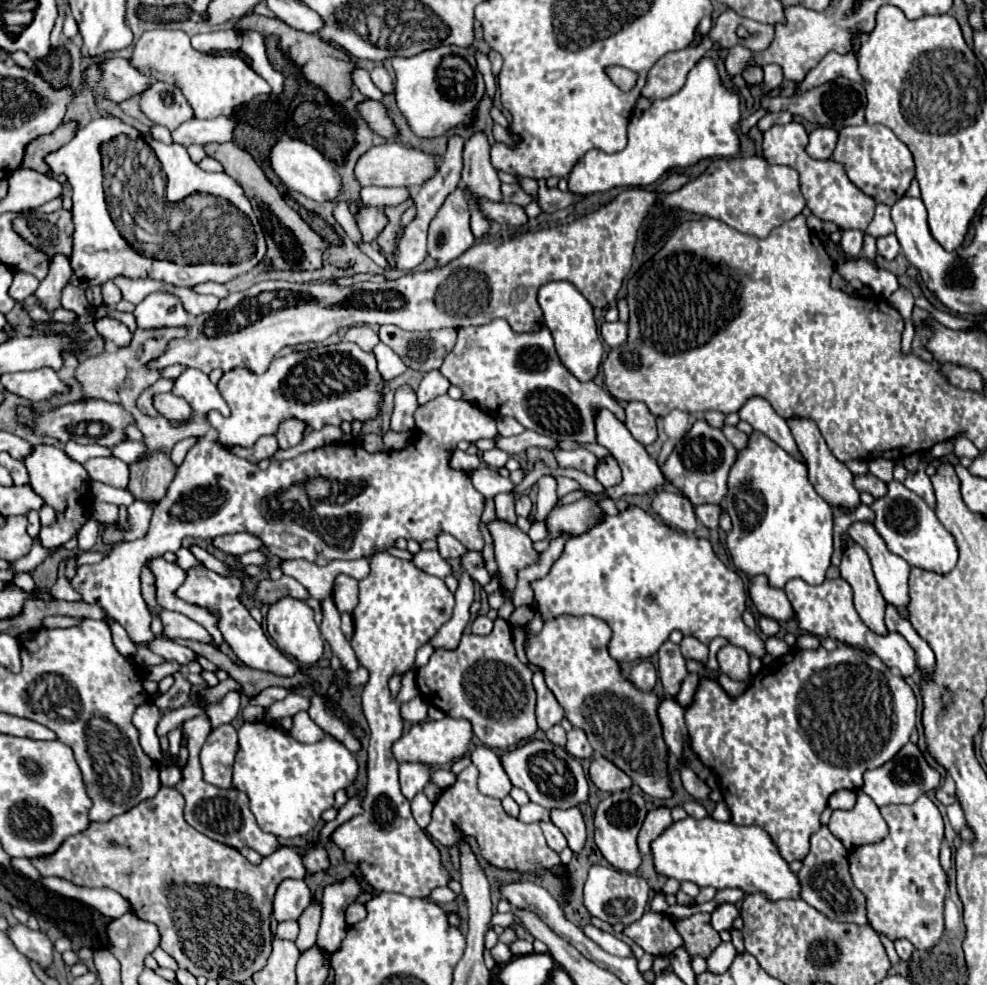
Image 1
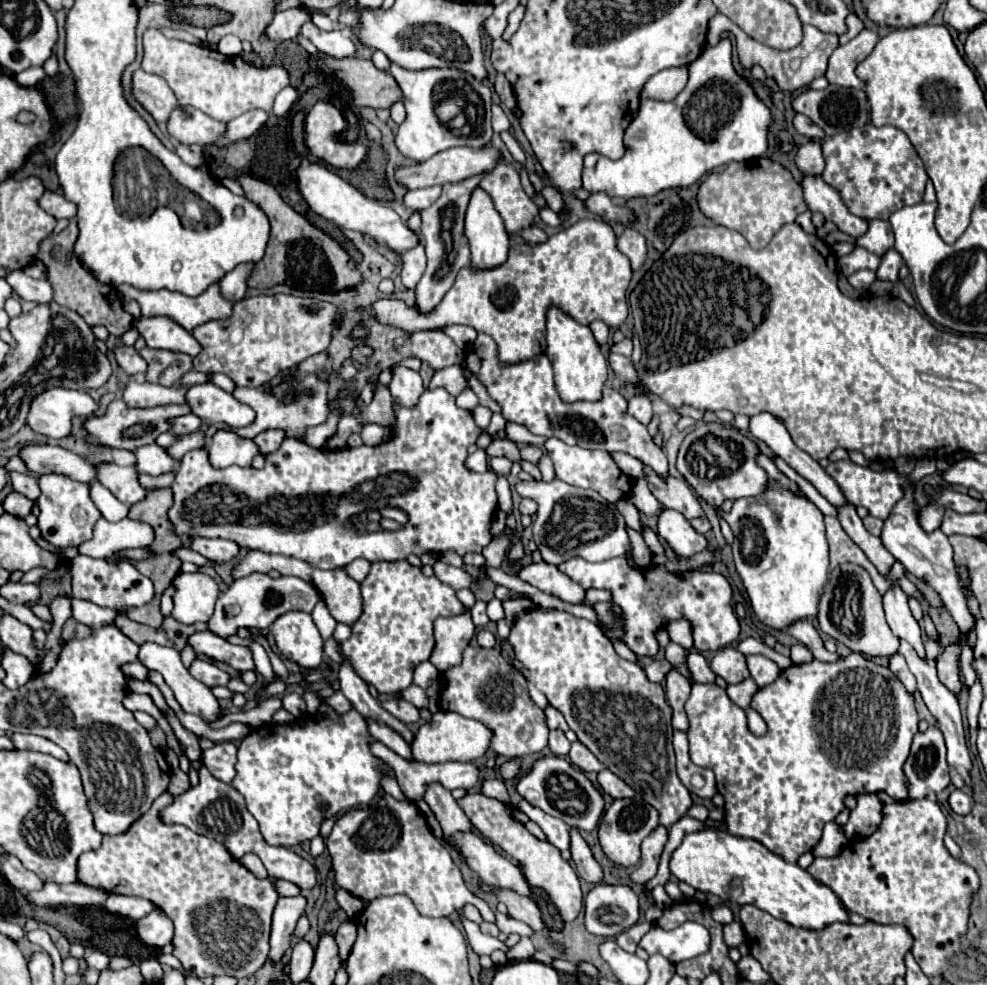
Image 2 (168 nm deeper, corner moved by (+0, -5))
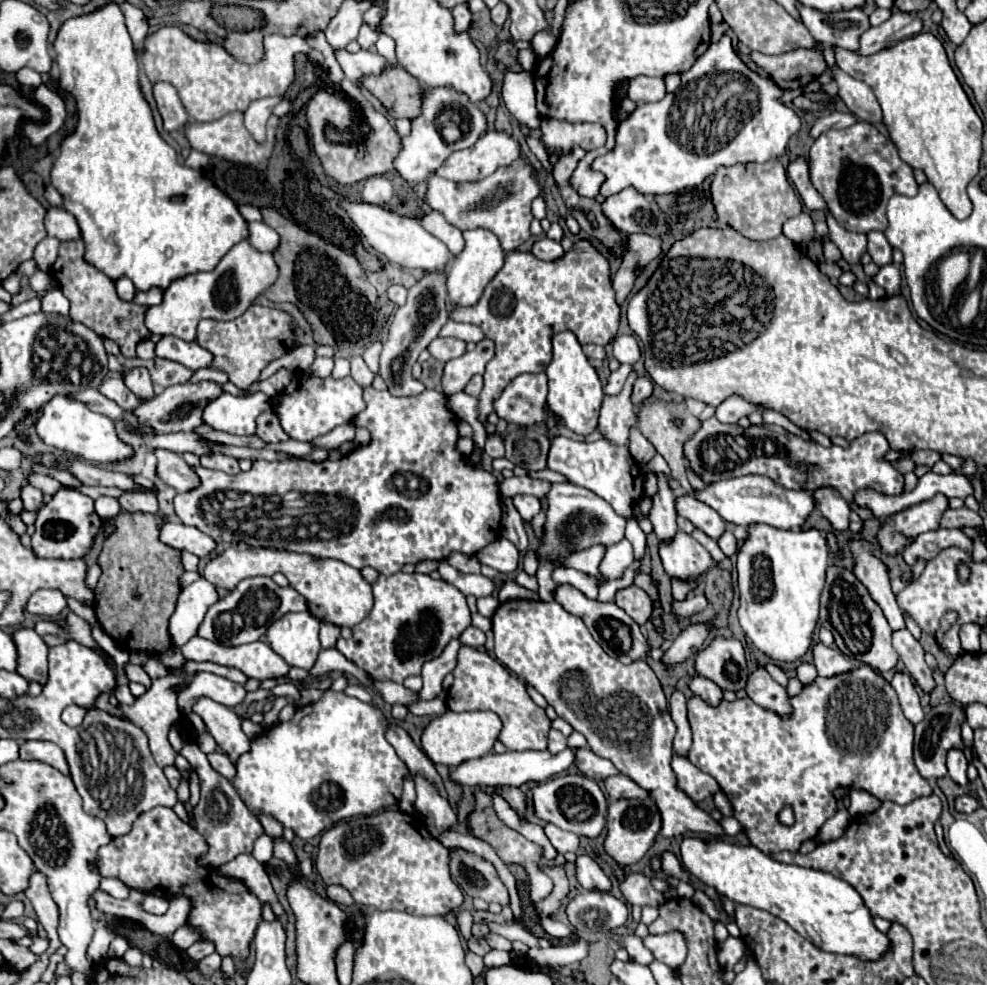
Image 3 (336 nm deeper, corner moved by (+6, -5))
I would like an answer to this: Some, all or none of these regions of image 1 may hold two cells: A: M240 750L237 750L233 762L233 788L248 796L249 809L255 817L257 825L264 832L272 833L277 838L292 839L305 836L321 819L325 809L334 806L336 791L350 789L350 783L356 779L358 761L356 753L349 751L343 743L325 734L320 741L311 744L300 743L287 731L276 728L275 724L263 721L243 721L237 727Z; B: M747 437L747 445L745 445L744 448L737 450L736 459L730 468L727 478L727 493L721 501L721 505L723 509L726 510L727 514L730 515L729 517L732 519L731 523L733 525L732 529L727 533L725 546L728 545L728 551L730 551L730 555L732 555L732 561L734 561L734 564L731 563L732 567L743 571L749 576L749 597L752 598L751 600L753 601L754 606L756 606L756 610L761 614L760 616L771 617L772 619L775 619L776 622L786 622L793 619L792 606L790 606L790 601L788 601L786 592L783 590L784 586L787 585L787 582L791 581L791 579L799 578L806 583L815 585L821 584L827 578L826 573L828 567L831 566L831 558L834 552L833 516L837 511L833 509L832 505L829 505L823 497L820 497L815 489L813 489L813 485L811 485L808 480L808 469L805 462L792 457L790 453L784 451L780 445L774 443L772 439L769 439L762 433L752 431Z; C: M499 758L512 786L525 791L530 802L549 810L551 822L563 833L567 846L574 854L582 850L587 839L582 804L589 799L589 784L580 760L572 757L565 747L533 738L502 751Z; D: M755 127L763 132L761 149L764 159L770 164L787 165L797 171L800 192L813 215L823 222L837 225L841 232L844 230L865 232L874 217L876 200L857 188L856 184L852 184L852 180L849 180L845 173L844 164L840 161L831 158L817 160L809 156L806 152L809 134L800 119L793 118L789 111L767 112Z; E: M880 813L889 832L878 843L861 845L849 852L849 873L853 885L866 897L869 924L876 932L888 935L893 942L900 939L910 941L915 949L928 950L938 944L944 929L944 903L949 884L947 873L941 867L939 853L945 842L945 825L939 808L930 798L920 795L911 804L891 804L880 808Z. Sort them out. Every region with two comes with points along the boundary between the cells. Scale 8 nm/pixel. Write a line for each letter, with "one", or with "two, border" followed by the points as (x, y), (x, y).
A: one
B: two, border (749, 577), (762, 574), (773, 587), (782, 588)
C: two, border (581, 807), (576, 805), (568, 808), (555, 807), (549, 810)
D: two, border (793, 119), (781, 124), (772, 124), (762, 131)
E: one

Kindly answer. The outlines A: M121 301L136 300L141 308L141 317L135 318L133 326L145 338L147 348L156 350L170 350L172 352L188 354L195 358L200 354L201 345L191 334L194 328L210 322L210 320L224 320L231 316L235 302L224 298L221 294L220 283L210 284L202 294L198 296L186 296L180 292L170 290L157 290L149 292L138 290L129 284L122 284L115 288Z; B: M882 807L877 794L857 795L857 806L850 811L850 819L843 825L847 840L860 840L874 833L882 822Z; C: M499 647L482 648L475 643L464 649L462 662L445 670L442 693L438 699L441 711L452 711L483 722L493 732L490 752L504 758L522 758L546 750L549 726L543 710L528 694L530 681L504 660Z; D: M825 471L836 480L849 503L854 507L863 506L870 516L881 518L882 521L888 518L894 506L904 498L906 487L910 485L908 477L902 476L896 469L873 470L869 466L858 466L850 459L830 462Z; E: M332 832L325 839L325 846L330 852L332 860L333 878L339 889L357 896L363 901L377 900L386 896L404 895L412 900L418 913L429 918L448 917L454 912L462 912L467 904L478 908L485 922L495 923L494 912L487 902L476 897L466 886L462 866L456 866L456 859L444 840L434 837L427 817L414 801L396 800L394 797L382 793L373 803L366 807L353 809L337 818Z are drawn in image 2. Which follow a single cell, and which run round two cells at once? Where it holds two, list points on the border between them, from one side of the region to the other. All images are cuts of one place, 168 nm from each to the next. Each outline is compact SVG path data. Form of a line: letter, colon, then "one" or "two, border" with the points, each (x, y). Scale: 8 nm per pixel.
A: two, border (141, 317), (163, 315), (169, 317), (190, 332)
B: one
C: one
D: one
E: one

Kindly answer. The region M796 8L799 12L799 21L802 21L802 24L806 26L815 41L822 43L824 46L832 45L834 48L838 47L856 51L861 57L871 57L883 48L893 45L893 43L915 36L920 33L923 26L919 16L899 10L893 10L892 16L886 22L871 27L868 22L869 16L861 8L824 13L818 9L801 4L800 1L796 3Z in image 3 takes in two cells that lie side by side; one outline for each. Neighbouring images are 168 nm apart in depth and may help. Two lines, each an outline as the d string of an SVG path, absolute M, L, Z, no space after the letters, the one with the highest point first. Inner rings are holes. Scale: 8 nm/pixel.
M800 1L796 3L796 8L799 21L806 26L814 40L824 46L856 51L859 48L859 34L871 28L869 16L861 8L824 13Z
M893 10L886 22L859 34L859 48L856 53L861 57L871 57L893 43L920 33L922 24L921 18L916 14Z

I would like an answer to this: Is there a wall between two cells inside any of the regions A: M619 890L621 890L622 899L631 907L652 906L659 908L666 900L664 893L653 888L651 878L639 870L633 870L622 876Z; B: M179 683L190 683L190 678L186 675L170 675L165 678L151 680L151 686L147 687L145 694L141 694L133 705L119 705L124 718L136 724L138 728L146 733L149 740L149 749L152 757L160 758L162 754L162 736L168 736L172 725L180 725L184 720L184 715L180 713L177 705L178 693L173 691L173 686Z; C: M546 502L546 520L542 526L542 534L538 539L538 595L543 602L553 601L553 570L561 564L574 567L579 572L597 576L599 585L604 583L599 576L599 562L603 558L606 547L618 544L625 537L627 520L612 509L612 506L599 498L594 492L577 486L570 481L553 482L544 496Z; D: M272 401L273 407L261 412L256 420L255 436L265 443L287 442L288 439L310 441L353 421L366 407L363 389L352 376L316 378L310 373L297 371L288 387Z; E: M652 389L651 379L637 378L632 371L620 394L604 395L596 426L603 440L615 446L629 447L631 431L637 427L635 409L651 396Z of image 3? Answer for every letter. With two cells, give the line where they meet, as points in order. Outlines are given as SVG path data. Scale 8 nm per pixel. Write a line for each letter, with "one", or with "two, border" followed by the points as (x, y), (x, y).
A: one
B: one
C: two, border (605, 547), (597, 544), (581, 549), (572, 553), (563, 563)
D: two, border (272, 407), (279, 419), (279, 424), (289, 438)
E: two, border (637, 378), (633, 382), (629, 393), (629, 399), (635, 407)

